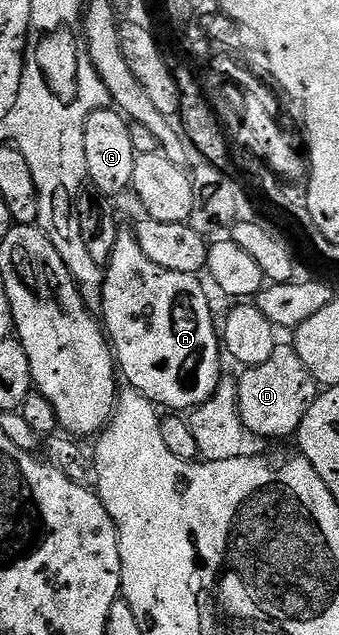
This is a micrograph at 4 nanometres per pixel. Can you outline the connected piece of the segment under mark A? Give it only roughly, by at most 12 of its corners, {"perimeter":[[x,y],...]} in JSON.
{"perimeter":[[119,232],[99,316],[124,383],[177,414],[223,375],[209,296]]}

